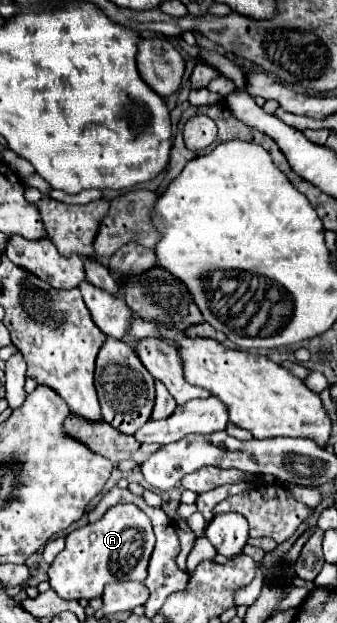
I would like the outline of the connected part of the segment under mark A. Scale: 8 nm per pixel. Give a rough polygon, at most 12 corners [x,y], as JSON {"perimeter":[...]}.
{"perimeter":[[119,504],[67,534],[49,566],[65,600],[147,578],[149,518]]}

